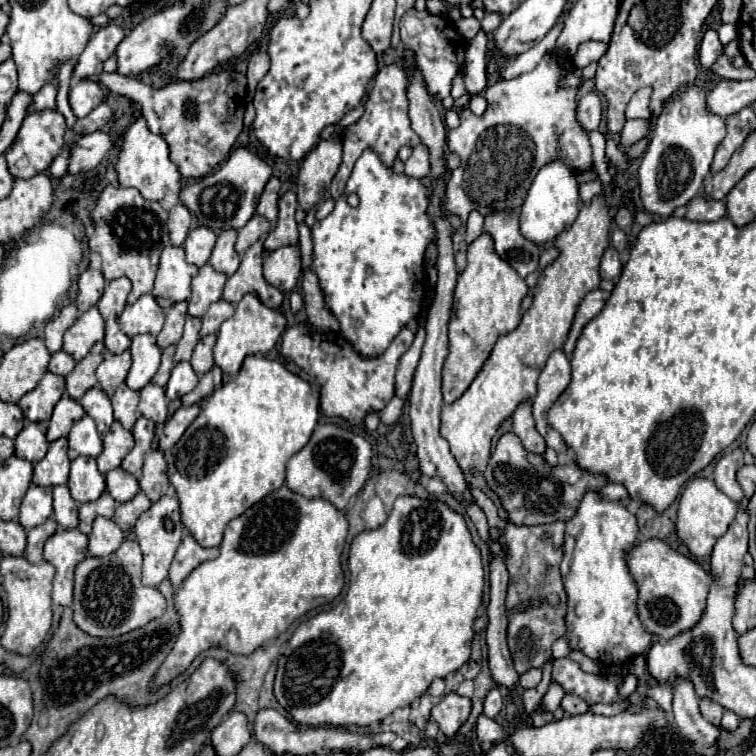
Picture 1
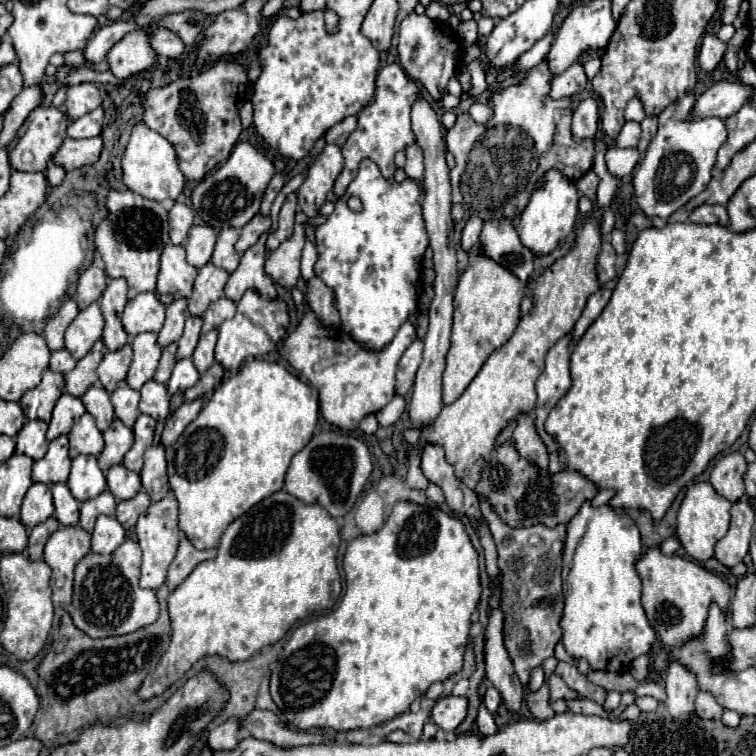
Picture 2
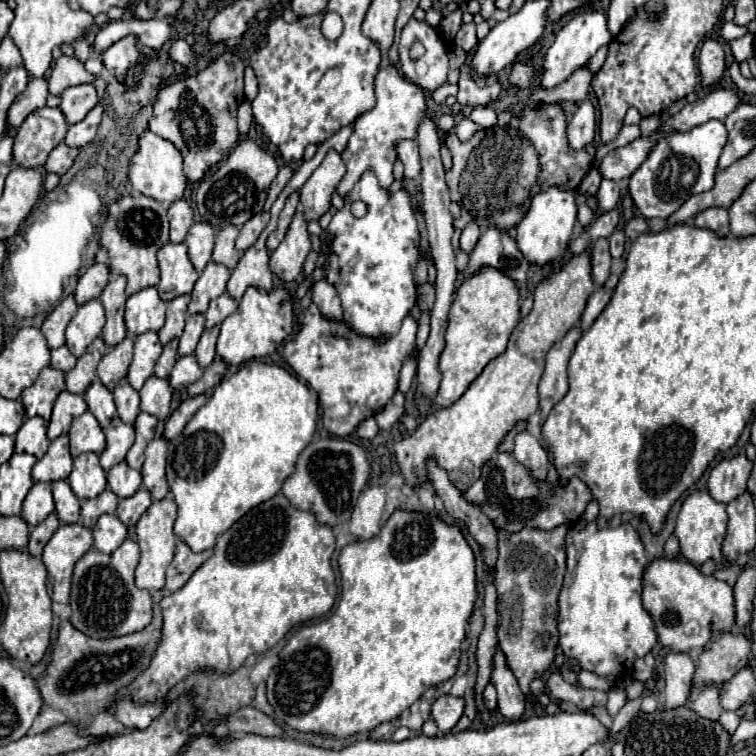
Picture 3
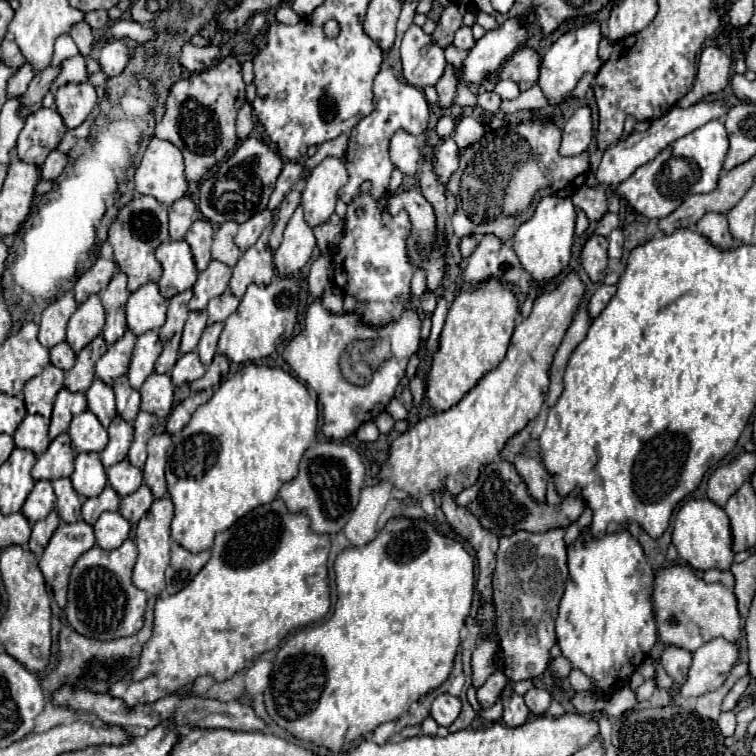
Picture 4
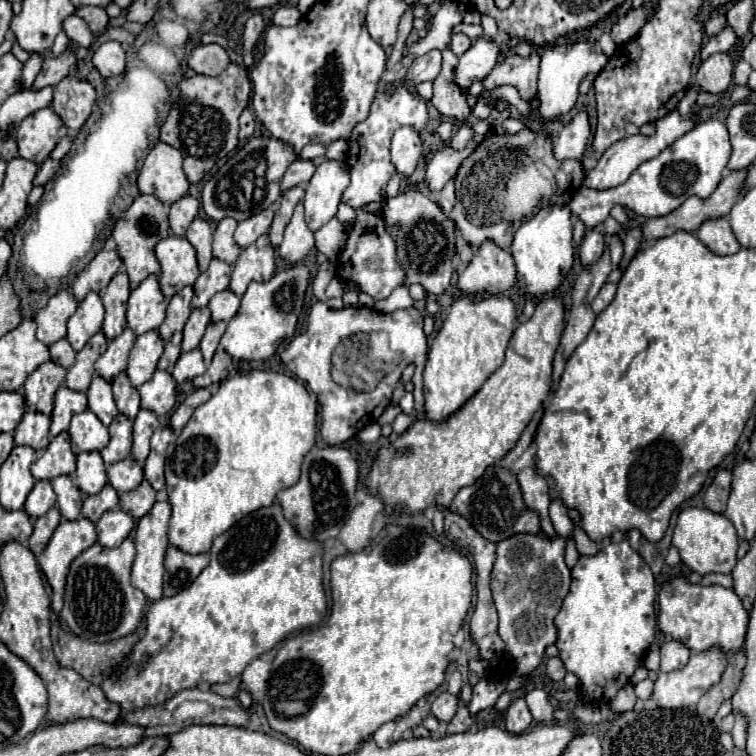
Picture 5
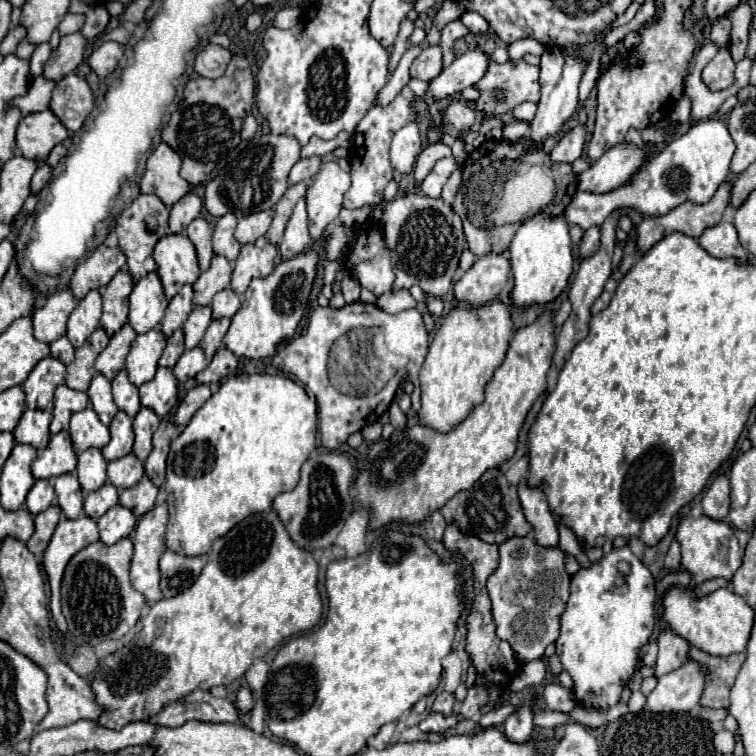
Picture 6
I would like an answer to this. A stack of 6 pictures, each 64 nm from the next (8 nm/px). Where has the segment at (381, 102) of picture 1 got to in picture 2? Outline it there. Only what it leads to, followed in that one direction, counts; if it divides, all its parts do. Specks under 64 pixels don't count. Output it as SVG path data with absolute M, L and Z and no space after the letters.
M384 66L378 72L374 100L362 108L362 112L358 114L356 130L348 136L348 140L342 146L344 170L340 172L340 176L336 178L336 184L334 184L334 194L338 198L346 192L348 184L354 180L354 176L358 172L358 162L362 158L372 158L386 178L394 176L394 170L396 170L394 154L416 142L416 136L412 134L412 128L410 128L410 108L416 100L418 90L420 88L416 86L416 82L412 78L408 78L408 74L400 66Z

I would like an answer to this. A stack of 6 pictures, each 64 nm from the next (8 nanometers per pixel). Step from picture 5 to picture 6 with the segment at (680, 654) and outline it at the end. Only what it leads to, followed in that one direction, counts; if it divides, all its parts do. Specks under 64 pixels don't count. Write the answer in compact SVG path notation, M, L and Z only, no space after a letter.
M664 630L658 638L658 664L656 664L656 676L668 674L676 668L680 668L688 660L688 642L674 634L672 630Z

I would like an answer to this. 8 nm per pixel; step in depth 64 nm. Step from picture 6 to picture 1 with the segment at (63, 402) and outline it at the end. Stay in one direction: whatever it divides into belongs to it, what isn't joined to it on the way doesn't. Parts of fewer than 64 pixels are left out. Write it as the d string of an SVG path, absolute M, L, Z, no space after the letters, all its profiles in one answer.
M68 394L60 398L60 402L54 408L54 414L50 418L50 434L46 438L50 442L58 440L60 436L68 436L70 428L84 416L84 408L80 406L78 400L72 400Z

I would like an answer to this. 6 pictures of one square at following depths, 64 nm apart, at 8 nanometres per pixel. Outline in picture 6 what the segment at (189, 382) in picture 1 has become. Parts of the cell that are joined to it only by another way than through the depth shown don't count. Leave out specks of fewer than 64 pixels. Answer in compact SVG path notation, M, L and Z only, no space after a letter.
M200 346L192 348L192 350L186 350L180 360L176 362L174 366L174 376L180 380L180 382L186 382L188 378L194 378L198 372L202 372L204 368L208 366L206 358L204 358L204 352Z

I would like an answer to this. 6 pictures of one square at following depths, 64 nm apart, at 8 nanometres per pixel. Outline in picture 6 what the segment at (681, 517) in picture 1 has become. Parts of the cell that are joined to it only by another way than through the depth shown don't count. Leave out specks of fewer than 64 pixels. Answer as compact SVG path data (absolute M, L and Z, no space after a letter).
M684 516L678 524L676 540L682 550L682 566L692 574L694 586L698 586L708 578L718 578L718 576L730 580L732 574L742 564L742 548L738 546L734 530L728 522L712 520L708 516L700 516L700 518Z

